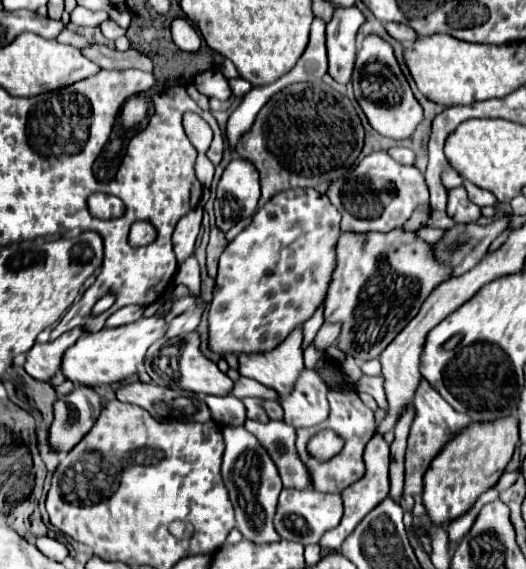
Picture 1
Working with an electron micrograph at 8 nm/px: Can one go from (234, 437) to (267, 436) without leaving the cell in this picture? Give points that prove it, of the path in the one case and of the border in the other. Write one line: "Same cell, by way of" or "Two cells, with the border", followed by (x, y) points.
Two cells, with the border (243, 427), (258, 439), (258, 442), (266, 449), (270, 458), (274, 461), (283, 482), (283, 488)

